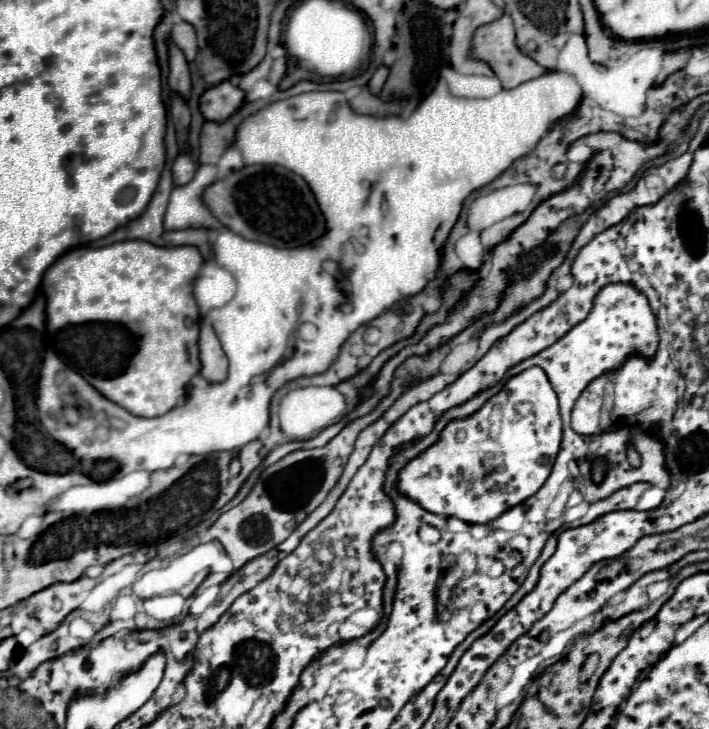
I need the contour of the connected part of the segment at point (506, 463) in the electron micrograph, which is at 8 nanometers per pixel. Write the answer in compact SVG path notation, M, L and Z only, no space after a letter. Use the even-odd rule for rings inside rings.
M528 368L516 376L512 376L504 388L494 394L486 404L476 410L472 416L466 416L462 420L452 420L444 426L438 440L428 446L424 452L420 452L416 458L406 462L406 466L398 472L396 490L398 494L410 498L418 506L422 506L428 512L440 514L440 516L454 516L468 524L490 524L494 522L502 512L510 510L512 506L518 506L532 494L540 490L540 486L546 482L546 478L552 472L552 464L556 460L558 448L562 440L562 418L558 414L558 400L556 392L548 382L548 376L544 376L542 368ZM494 406L500 406L500 438L494 442L488 442L488 430L490 430L490 414Z

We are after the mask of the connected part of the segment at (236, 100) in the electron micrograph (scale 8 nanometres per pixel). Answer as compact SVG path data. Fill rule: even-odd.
M224 80L216 86L210 86L200 96L200 112L206 120L224 120L228 118L244 100L244 92L230 80Z

